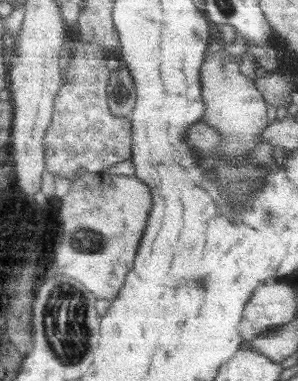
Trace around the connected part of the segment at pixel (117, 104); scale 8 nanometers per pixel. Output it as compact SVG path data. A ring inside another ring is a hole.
M120 61L119 67L107 74L111 111L118 117L130 117L138 98L131 70Z

